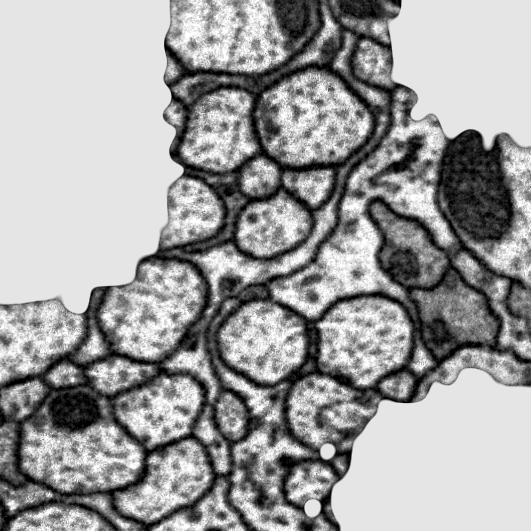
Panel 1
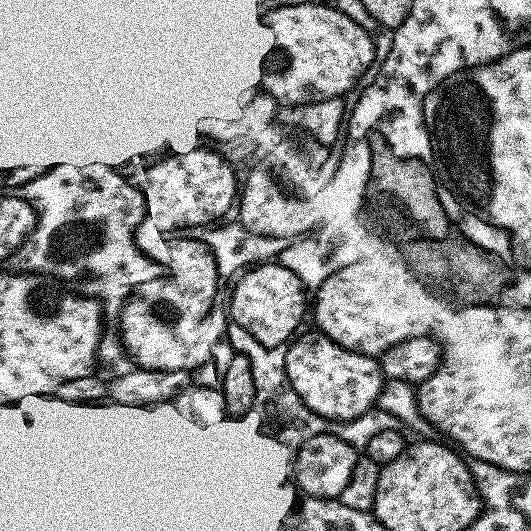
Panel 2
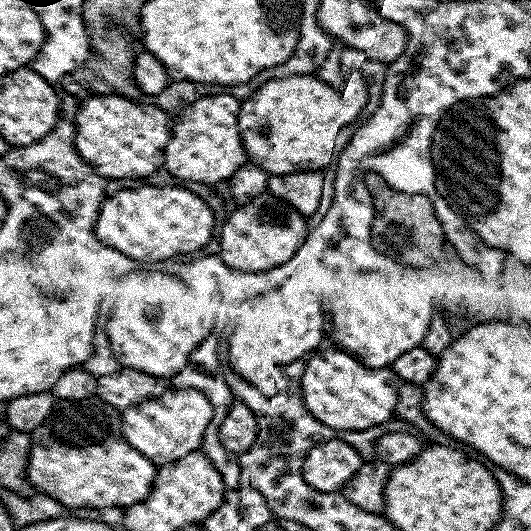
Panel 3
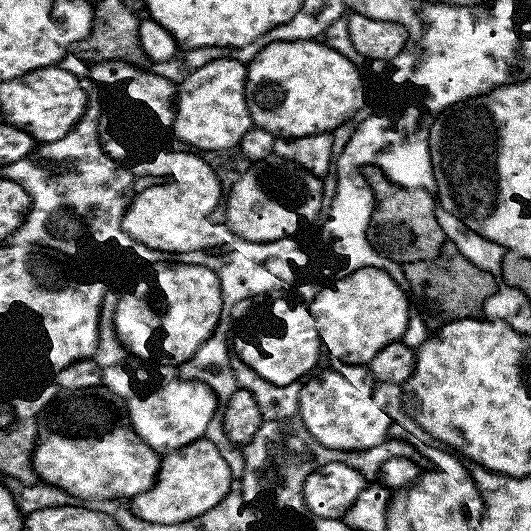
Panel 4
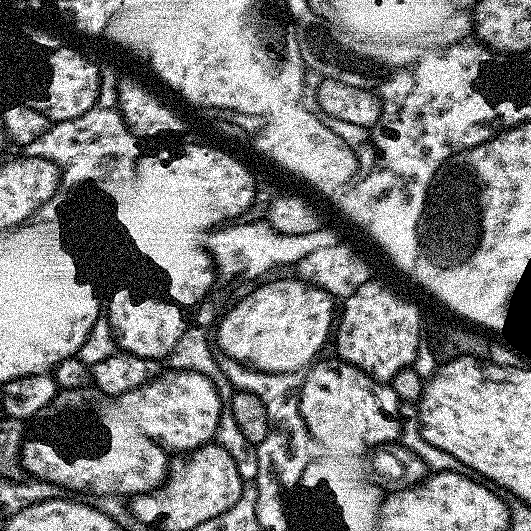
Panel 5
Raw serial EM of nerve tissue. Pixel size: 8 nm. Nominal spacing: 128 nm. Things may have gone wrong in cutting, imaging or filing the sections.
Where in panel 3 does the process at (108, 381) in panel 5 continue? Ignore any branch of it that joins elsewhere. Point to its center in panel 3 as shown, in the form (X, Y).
(129, 388)

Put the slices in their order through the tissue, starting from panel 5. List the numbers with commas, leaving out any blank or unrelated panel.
5, 1, 3, 4, 2

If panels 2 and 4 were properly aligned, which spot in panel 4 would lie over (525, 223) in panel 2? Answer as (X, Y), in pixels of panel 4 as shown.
(524, 232)

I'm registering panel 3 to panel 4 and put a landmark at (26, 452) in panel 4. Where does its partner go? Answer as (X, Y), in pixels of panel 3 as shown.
(23, 458)

